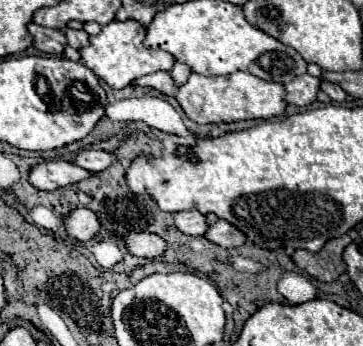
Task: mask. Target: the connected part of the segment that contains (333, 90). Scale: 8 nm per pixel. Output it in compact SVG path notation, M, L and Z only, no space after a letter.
M330 82L322 84L322 92L326 92L334 102L344 102L346 100L346 92L336 84L330 84Z

